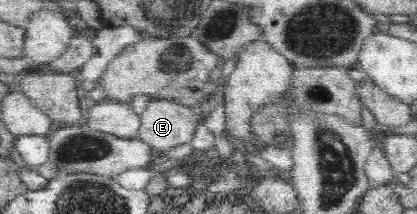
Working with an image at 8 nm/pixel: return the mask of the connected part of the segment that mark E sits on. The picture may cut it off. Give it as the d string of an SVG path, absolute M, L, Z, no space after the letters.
M172 99L150 100L140 115L141 125L137 137L154 148L157 154L180 144L190 143L200 123L194 108Z

